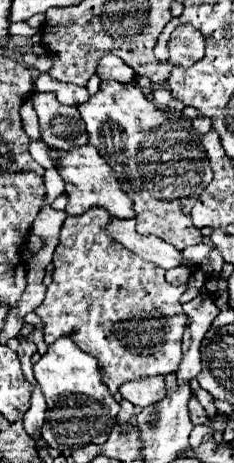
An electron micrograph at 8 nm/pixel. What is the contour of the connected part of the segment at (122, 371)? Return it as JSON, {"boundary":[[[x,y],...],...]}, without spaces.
{"boundary":[[[102,229],[98,237],[86,237],[82,233],[62,235],[52,263],[52,283],[44,301],[36,307],[36,313],[44,321],[48,345],[62,335],[72,337],[82,351],[98,359],[104,369],[104,383],[112,395],[126,381],[168,375],[178,369],[182,359],[182,333],[188,323],[180,303],[184,289],[166,283],[162,267],[114,243]]]}

